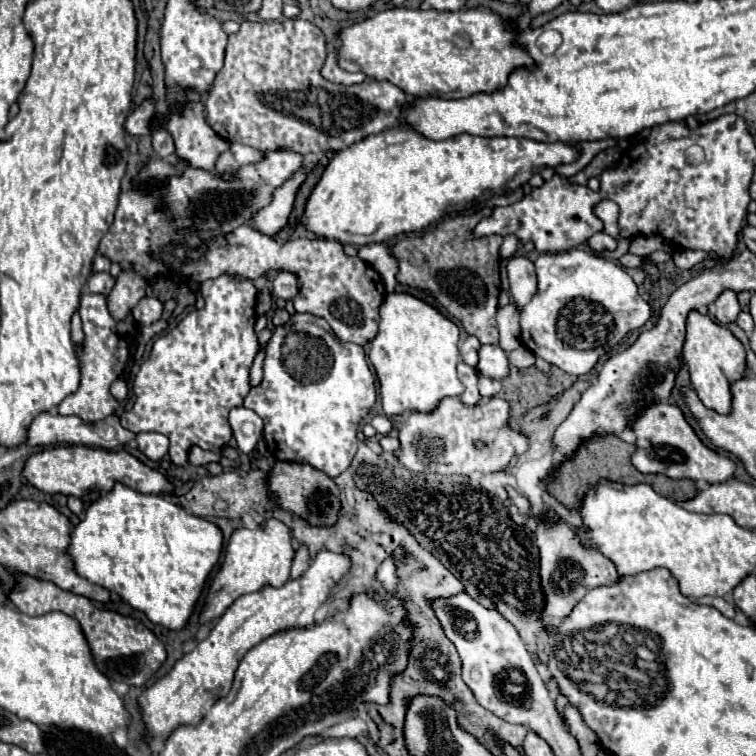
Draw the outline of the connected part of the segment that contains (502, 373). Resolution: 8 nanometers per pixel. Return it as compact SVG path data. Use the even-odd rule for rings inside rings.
M482 346L480 348L480 362L476 366L480 376L502 380L510 374L508 354L500 346Z

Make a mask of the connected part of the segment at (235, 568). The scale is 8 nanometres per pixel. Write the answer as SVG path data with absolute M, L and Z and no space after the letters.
M268 518L264 524L260 524L254 530L248 528L234 530L226 546L222 568L210 586L210 594L206 598L206 610L200 616L200 624L220 618L224 610L242 594L258 592L258 588L264 588L266 584L282 586L290 578L294 552L296 550L292 546L292 530L276 518Z

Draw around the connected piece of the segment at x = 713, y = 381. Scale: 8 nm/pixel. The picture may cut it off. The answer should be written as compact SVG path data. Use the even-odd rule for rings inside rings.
M690 312L688 326L686 326L684 360L690 370L692 386L698 394L698 398L702 400L702 404L710 410L716 410L718 414L730 414L732 412L730 386L732 386L732 382L744 378L748 372L746 350L740 344L740 340L736 340L728 328L716 324L712 318L708 318L700 312Z

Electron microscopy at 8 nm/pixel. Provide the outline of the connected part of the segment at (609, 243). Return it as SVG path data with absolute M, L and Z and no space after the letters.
M598 232L586 240L586 246L594 252L612 252L616 250L616 240L610 238L606 232Z

